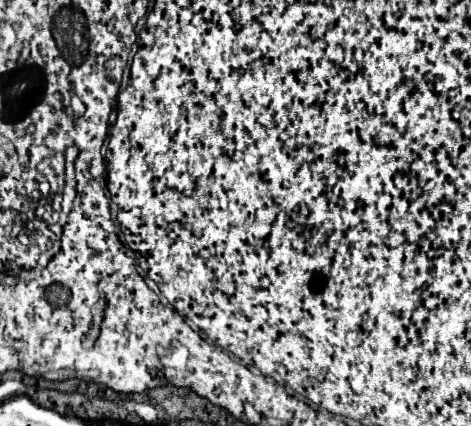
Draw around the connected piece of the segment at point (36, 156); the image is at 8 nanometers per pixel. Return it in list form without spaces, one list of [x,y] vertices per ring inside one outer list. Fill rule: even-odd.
[[[44,143],[34,144],[30,148],[29,152],[30,152],[29,164],[27,164],[25,167],[26,167],[26,169],[28,169],[28,171],[30,171],[30,173],[28,173],[28,175],[32,173],[31,174],[32,177],[30,177],[30,179],[38,179],[38,175],[40,175],[40,174],[36,170],[36,167],[44,159],[52,158],[52,157],[48,157],[48,154],[50,154],[50,149],[47,148]]]

